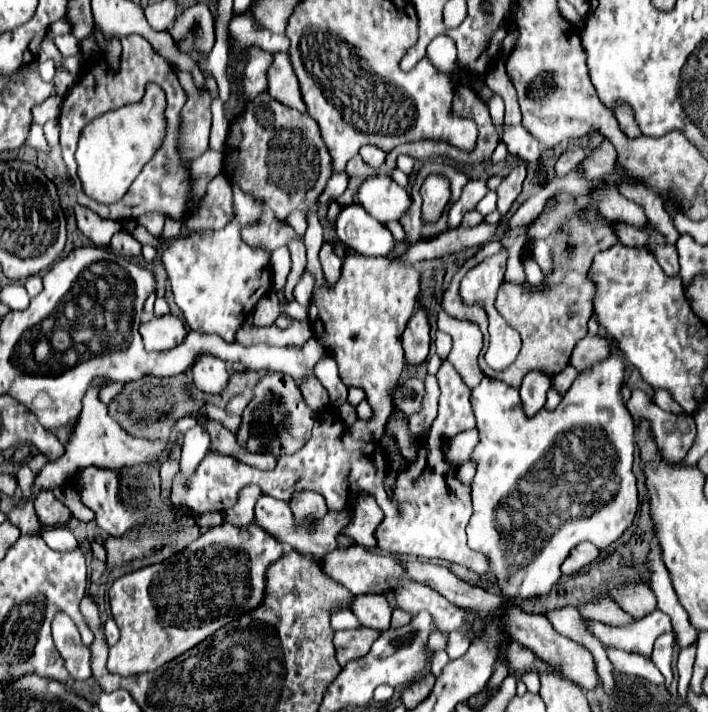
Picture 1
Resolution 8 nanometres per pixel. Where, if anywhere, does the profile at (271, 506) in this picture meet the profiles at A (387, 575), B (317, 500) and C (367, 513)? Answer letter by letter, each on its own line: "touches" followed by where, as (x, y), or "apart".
A: touches (326, 554)
B: touches (295, 515)
C: touches (348, 523)

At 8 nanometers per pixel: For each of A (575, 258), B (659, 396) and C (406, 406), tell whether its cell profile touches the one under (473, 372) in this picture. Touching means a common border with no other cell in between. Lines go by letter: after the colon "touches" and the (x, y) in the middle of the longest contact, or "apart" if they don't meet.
A: touches (481, 334)
B: apart
C: apart

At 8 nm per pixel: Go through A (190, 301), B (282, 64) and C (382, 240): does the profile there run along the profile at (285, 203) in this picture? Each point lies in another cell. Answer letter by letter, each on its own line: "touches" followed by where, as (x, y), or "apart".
A: touches (247, 192)
B: touches (286, 105)
C: apart

